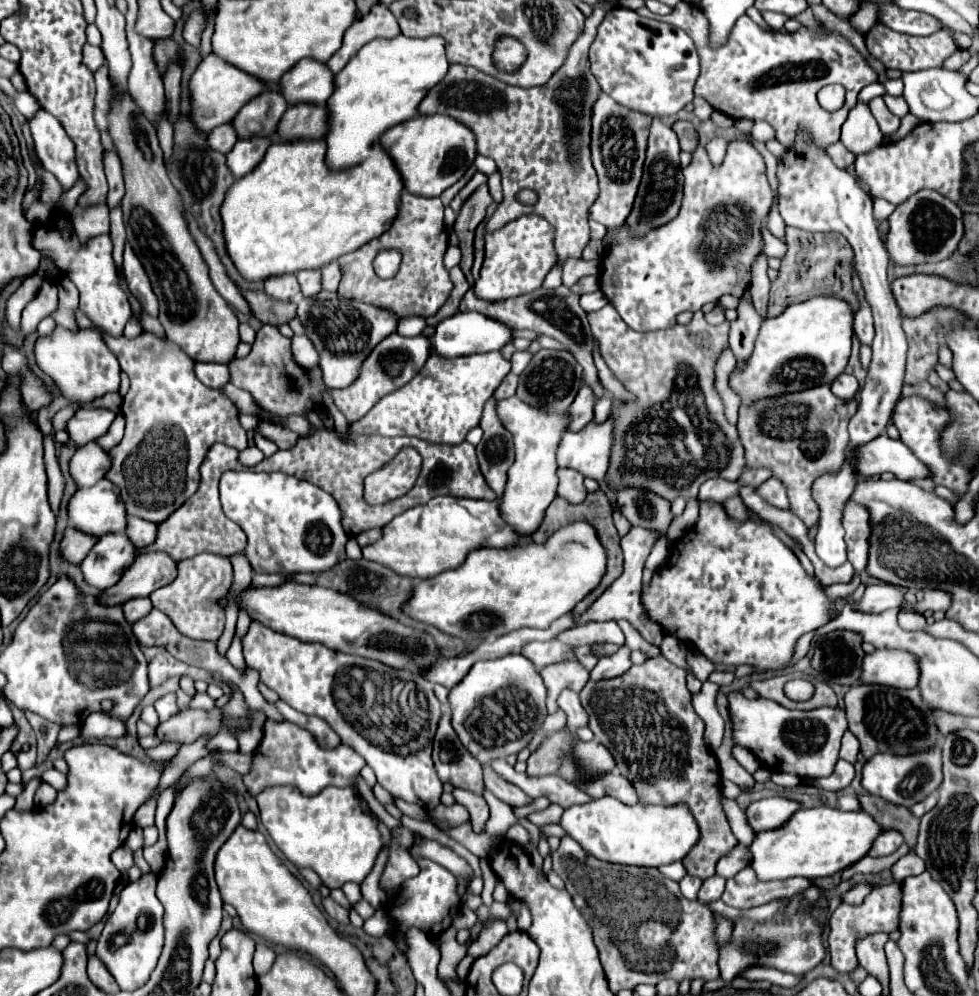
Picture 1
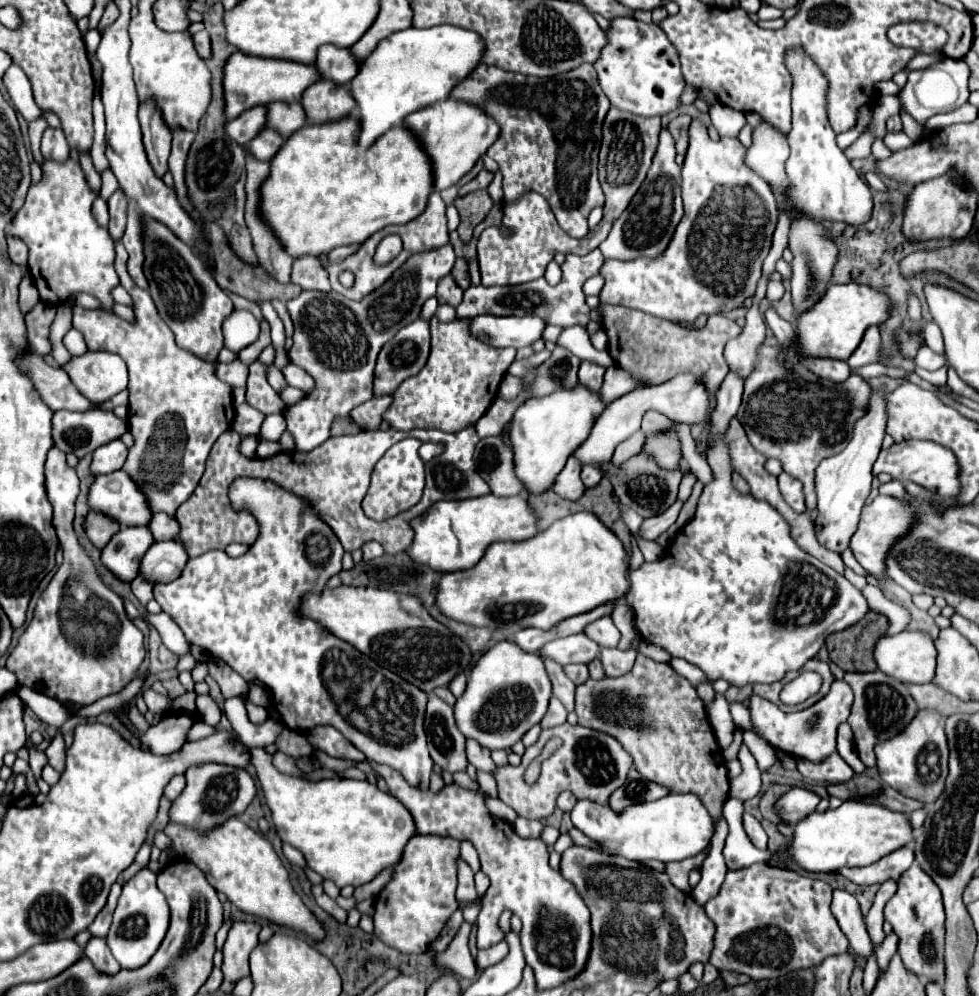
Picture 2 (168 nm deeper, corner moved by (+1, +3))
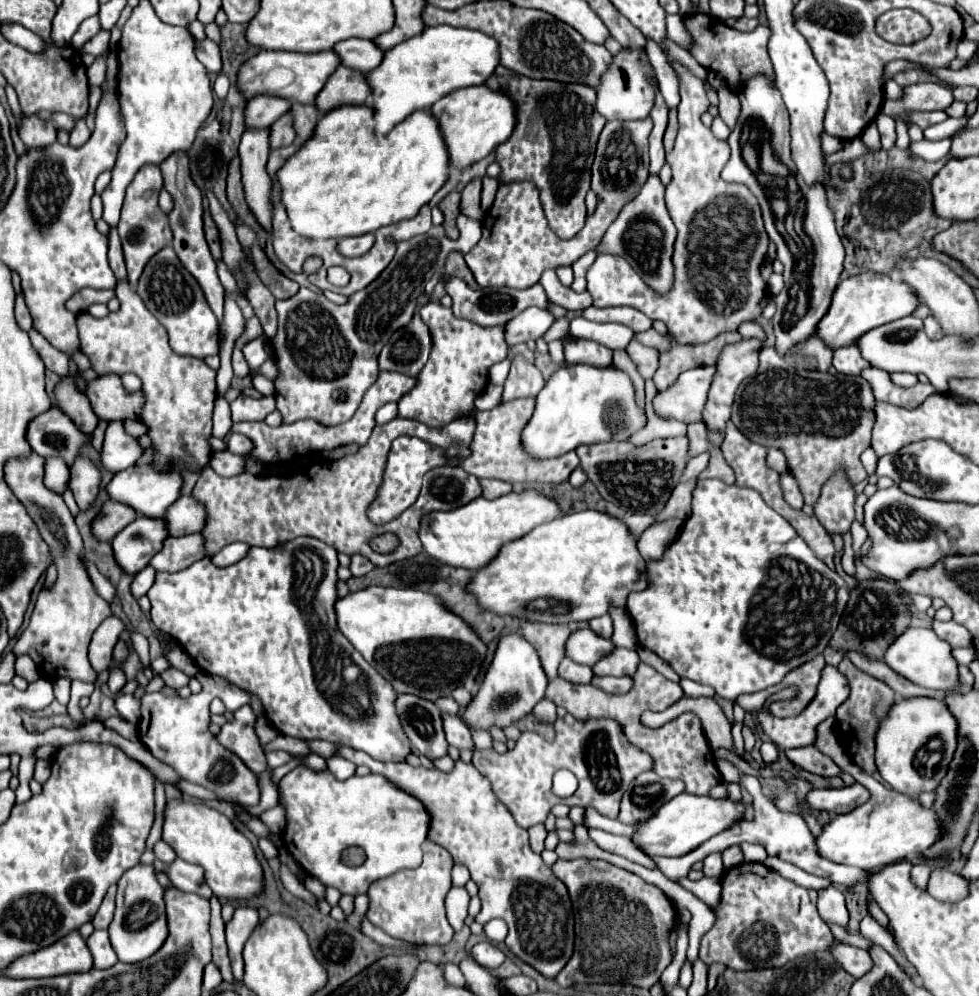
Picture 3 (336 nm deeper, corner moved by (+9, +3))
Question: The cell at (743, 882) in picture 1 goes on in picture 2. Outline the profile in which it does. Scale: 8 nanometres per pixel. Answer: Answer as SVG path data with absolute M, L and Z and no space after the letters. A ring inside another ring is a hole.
M767 863L729 871L719 895L705 903L705 913L715 923L713 951L709 963L713 963L719 971L739 971L749 975L751 979L775 979L795 969L817 967L817 963L821 963L829 955L849 951L849 943L843 931L837 927L833 913L829 911L831 891L833 889L827 881L803 877L797 871L783 871Z

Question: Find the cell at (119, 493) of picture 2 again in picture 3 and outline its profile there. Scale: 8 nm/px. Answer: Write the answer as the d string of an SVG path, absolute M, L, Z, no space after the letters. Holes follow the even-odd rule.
M133 465L127 467L125 471L119 471L105 487L105 493L109 499L117 503L125 503L127 507L133 507L139 517L151 517L151 519L161 519L171 503L177 501L179 491L183 487L183 479L177 471L155 471L151 465Z

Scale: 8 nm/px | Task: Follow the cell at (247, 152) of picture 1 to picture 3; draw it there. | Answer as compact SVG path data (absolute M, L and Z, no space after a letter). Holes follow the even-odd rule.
M285 113L269 127L269 147L271 151L277 147L287 147L293 143L293 139L295 139L295 131L291 127L291 115Z

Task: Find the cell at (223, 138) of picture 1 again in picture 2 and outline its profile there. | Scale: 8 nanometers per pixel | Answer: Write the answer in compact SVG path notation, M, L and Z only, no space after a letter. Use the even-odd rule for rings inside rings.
M257 105L251 107L249 111L245 111L243 115L239 115L237 119L227 123L227 135L231 139L235 139L237 143L249 143L249 139L253 139L253 135L257 135L267 123L267 107L265 105Z

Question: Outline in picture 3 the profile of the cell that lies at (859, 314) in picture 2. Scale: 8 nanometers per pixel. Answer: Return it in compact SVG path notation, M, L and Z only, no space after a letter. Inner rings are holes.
M861 273L857 277L849 277L841 281L835 287L829 311L825 313L821 323L817 323L815 337L819 337L831 351L849 347L861 335L865 335L865 331L871 331L873 327L907 317L915 311L915 307L917 307L917 295L907 283L895 281L879 273Z

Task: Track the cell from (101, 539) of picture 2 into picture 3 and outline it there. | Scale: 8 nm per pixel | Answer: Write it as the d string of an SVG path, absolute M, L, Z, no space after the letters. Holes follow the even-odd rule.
M105 501L99 517L93 519L91 529L99 541L111 541L121 529L125 529L133 519L135 511L117 501Z

